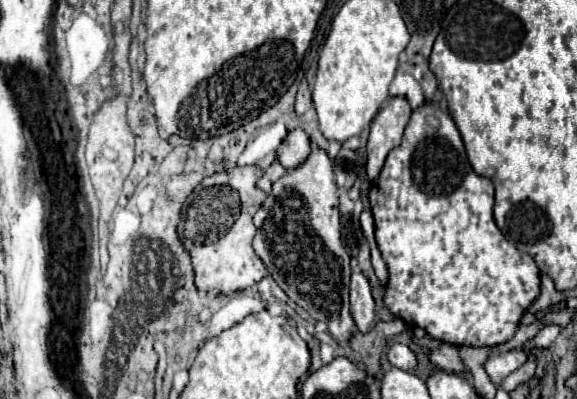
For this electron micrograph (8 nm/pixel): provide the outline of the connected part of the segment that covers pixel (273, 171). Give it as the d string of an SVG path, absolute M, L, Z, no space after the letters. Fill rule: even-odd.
M273 161L273 165L271 165L271 167L263 173L263 177L257 181L257 187L269 193L269 191L271 191L271 185L273 185L281 175L285 175L285 167L281 167L281 163Z

